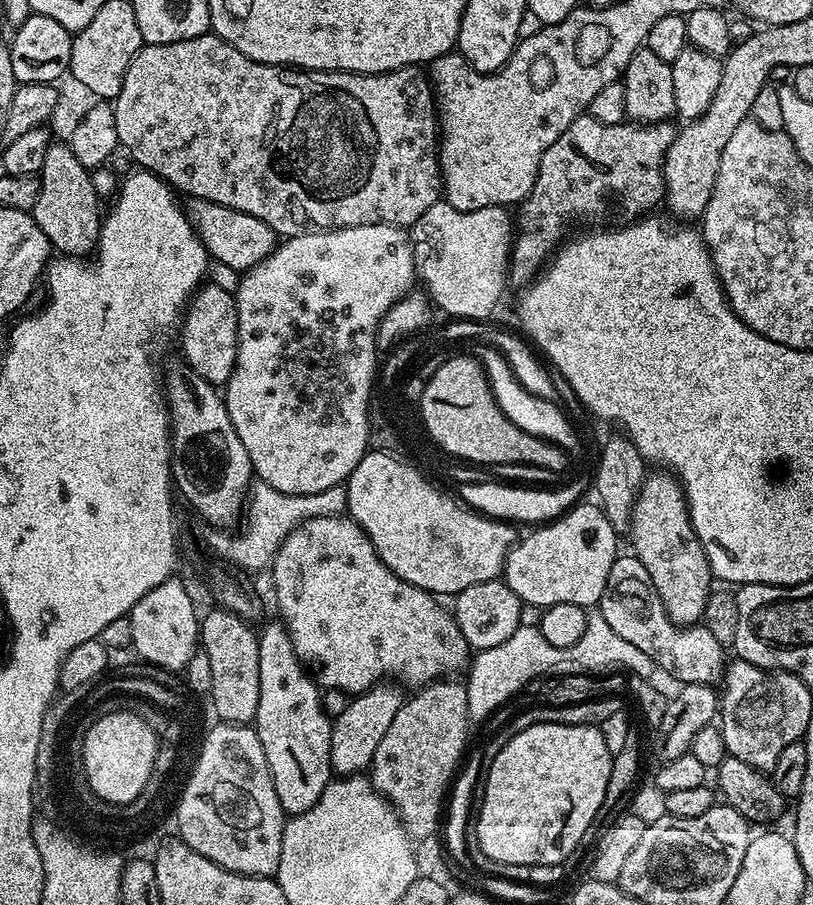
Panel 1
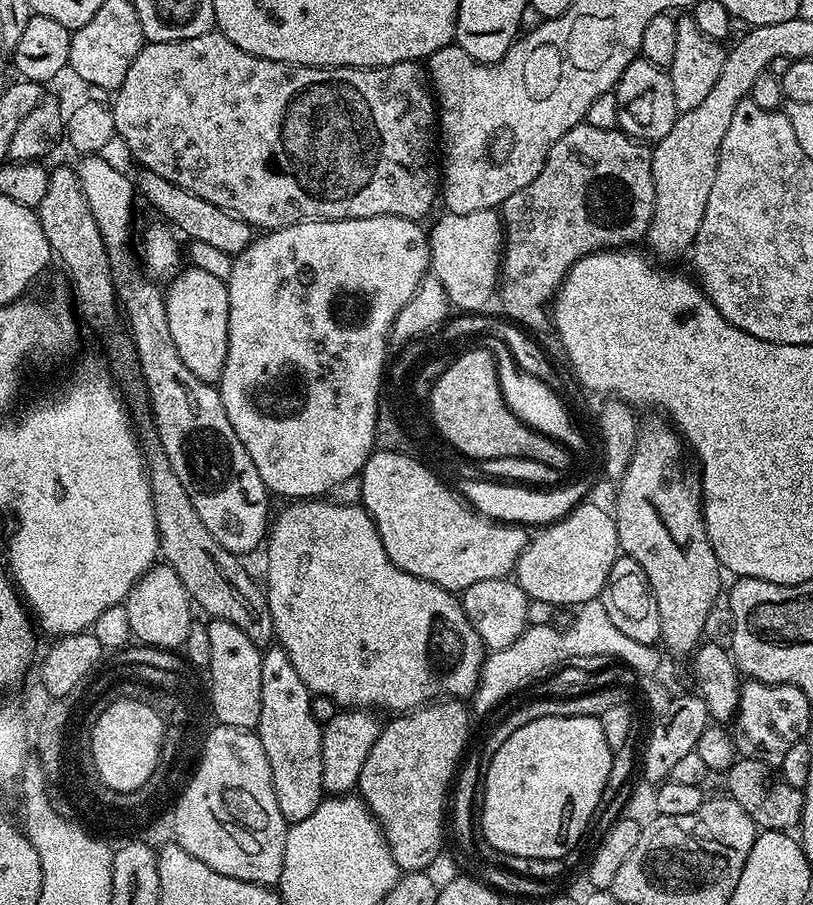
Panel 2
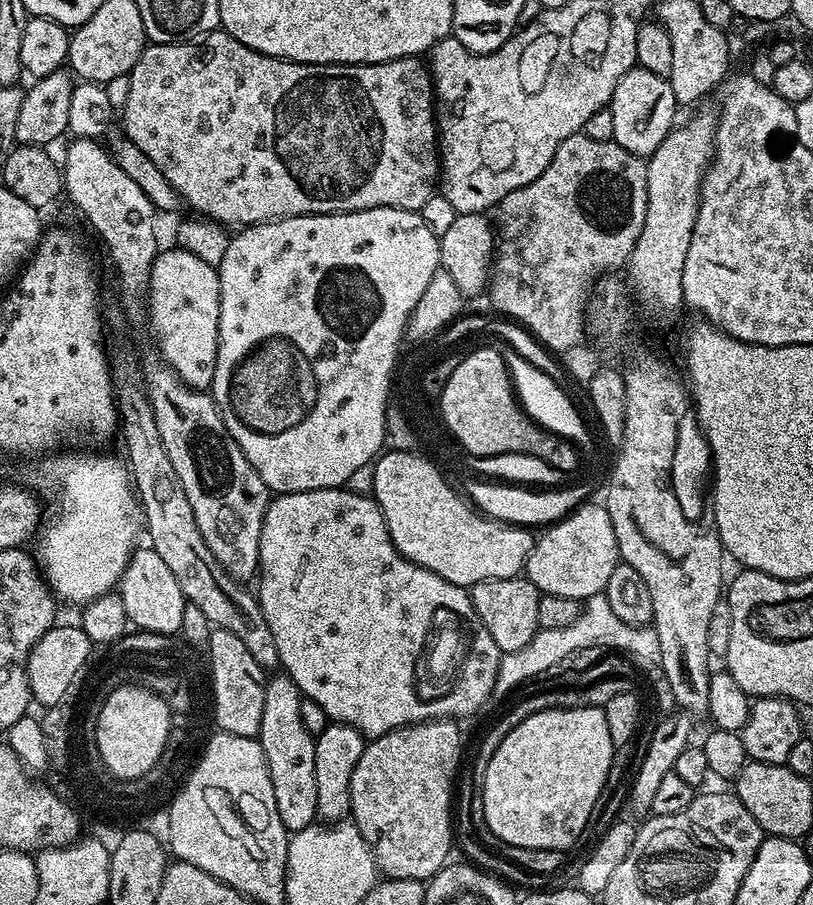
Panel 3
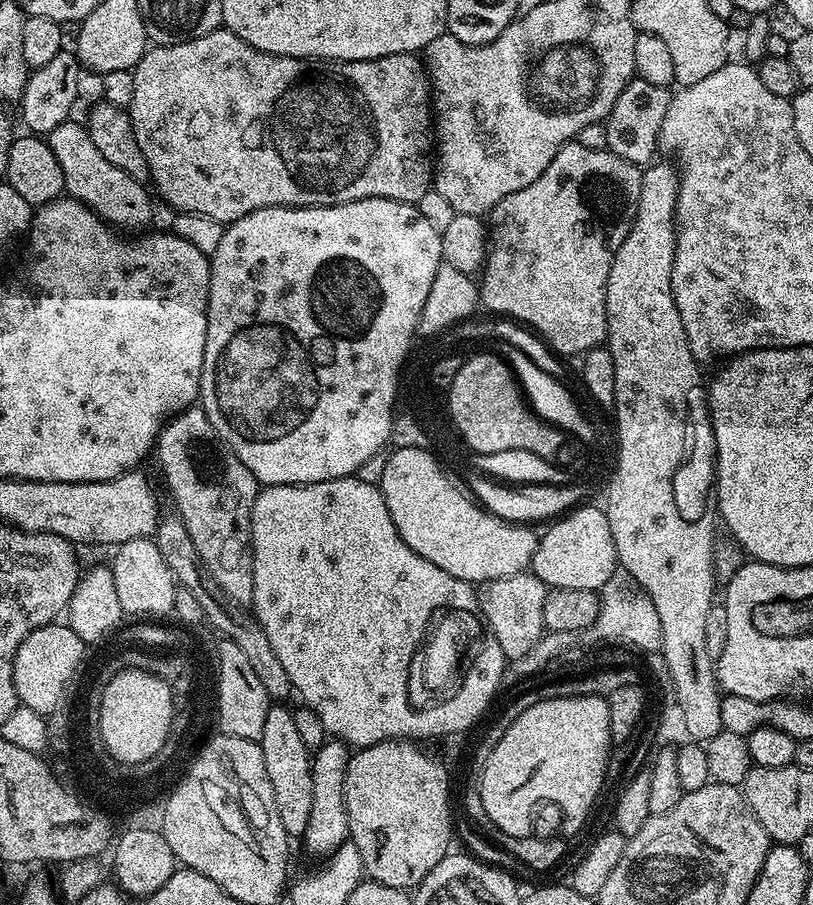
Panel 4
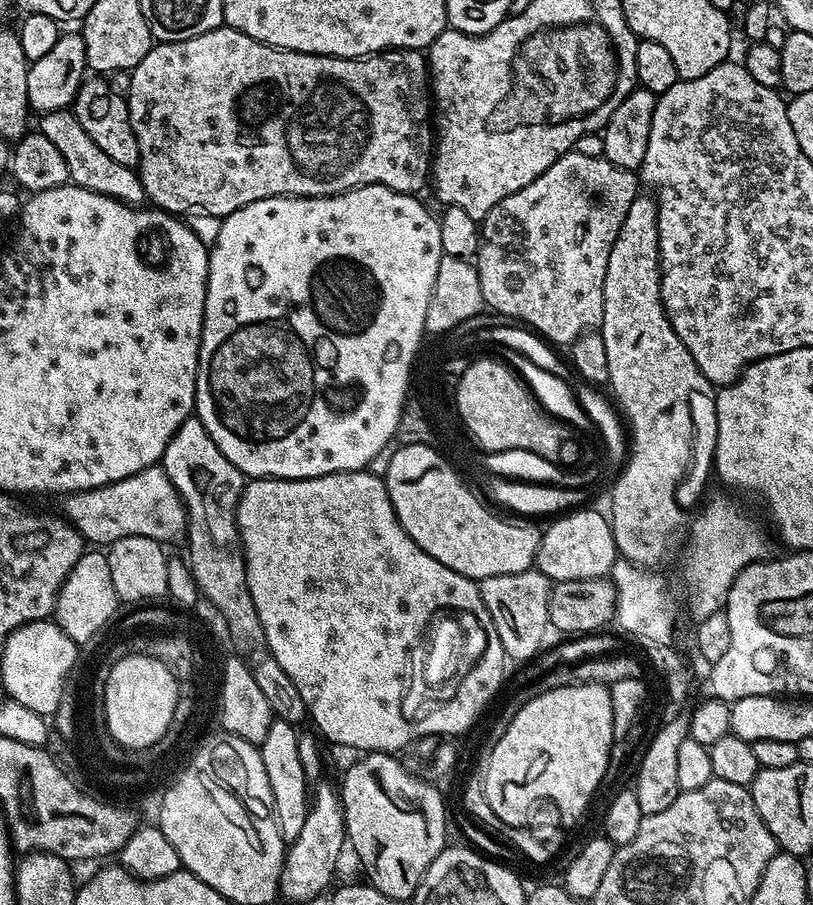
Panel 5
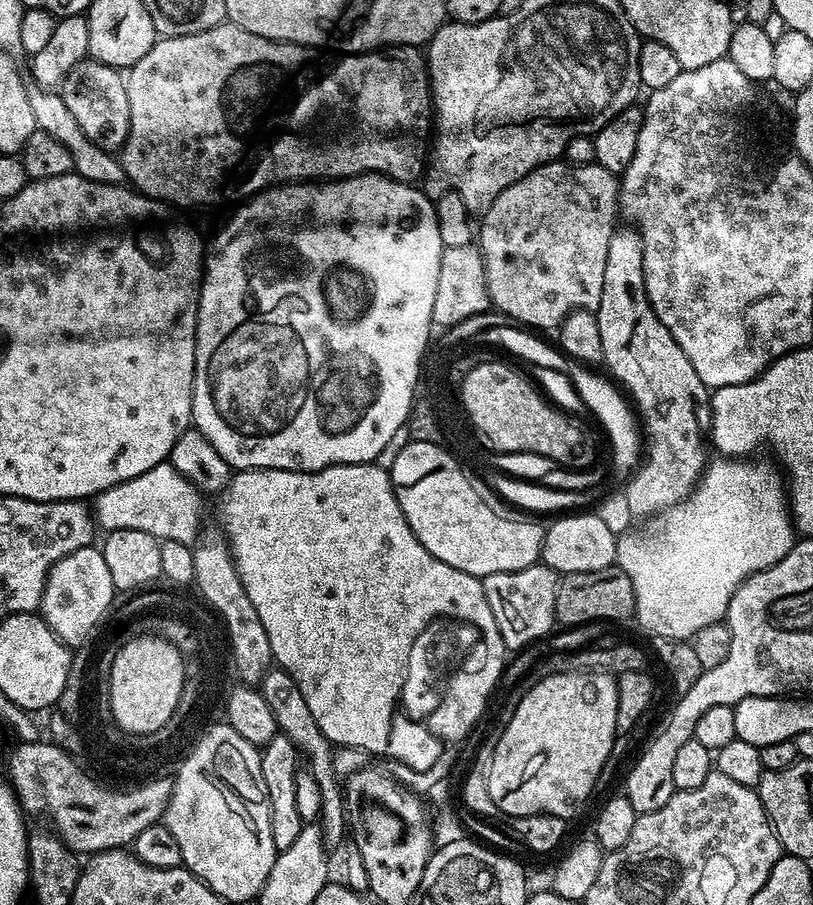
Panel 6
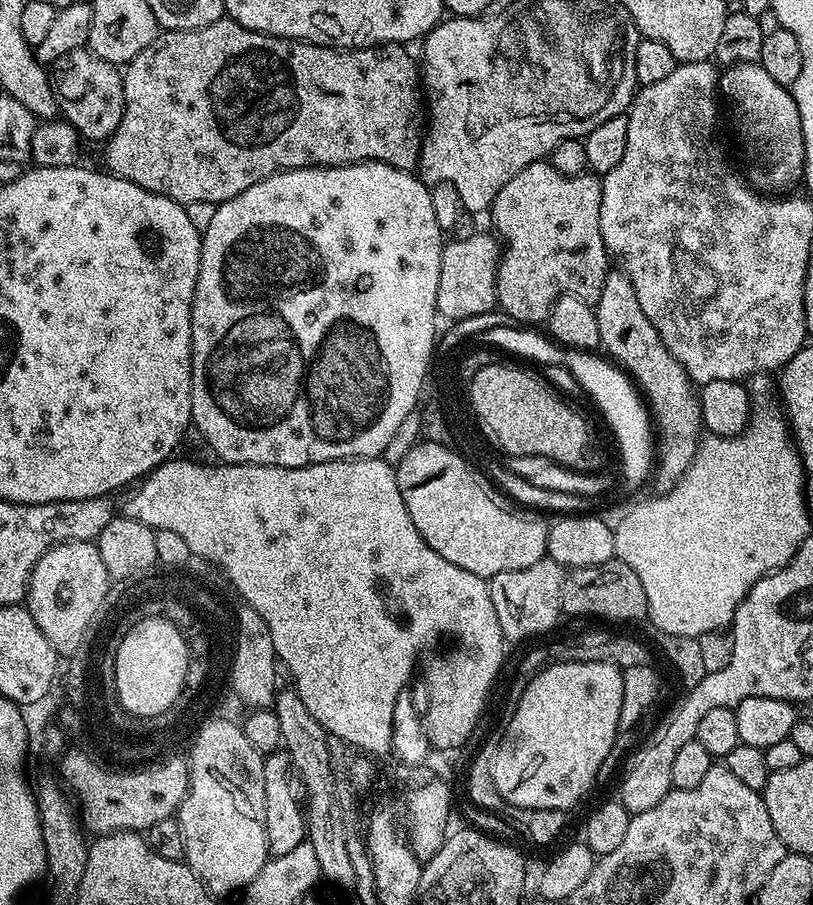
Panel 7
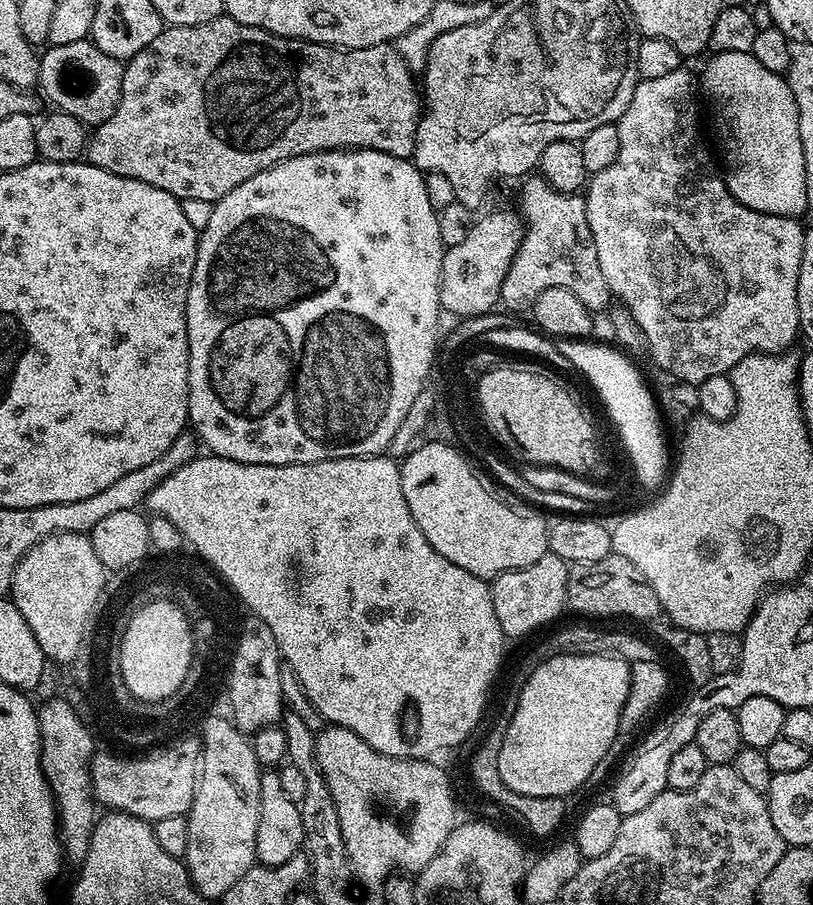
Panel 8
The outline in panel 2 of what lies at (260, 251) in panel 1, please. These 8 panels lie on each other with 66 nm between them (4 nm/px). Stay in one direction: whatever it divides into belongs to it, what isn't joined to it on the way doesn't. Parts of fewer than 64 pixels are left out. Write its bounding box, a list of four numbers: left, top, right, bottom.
[138,170,254,254]

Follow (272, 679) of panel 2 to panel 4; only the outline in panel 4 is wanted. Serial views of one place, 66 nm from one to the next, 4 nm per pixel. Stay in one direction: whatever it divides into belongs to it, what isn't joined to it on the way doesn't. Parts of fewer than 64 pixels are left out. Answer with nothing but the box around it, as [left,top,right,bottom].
[258,706,314,838]

